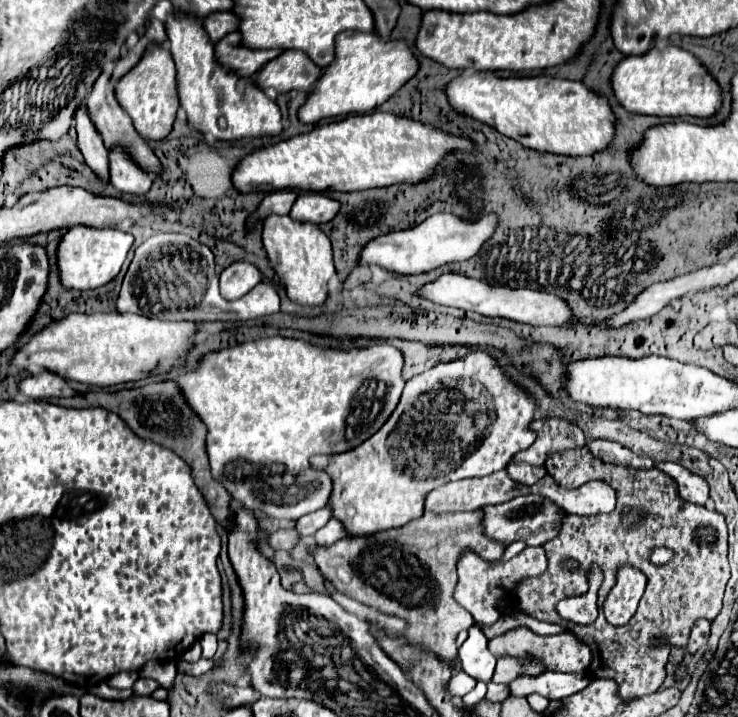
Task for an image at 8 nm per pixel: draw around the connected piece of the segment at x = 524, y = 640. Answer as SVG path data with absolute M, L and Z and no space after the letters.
M526 626L512 628L506 634L500 634L492 640L488 640L488 650L496 658L500 658L500 656L514 656L514 658L536 656L552 672L584 672L584 668L592 661L591 650L588 650L588 646L584 646L582 642L578 642L574 638L574 634L560 632L560 634L554 634L554 636L540 636L540 634L534 634Z

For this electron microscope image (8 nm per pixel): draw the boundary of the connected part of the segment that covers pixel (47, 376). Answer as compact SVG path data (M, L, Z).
M40 372L36 376L28 376L18 384L20 394L32 398L32 400L48 400L48 398L70 398L76 396L76 392L70 388L66 380L60 376L54 376L50 372Z

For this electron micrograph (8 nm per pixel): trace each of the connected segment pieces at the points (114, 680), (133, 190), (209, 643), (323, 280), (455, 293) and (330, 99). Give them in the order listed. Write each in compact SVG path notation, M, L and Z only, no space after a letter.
M118 672L118 674L110 676L110 678L106 680L106 684L108 684L110 688L122 690L122 688L132 688L132 684L136 682L136 678L138 678L138 672Z
M118 150L110 152L110 182L130 196L144 196L152 186L152 178Z
M206 633L199 640L202 648L202 658L213 659L218 647L216 635Z
M268 216L264 222L262 240L288 298L298 306L322 306L330 294L328 280L336 274L328 236L310 222L294 222L290 216Z
M442 274L436 280L420 286L414 294L424 298L424 300L430 300L434 304L454 306L454 308L460 308L460 310L472 310L472 312L478 312L478 314L484 314L484 316L502 316L502 318L510 318L510 320L516 320L516 322L538 324L538 326L560 326L560 324L574 318L574 314L566 306L566 302L560 300L558 296L554 296L554 294L536 292L536 290L530 290L530 288L512 290L512 288L504 288L504 286L490 286L482 280L466 278L466 276L460 276L460 274Z
M340 32L336 36L334 60L322 70L318 82L312 86L306 104L302 104L298 110L298 120L312 124L328 116L372 112L382 106L394 92L398 92L404 80L410 80L410 76L414 76L416 68L418 60L402 40L386 42L374 32Z

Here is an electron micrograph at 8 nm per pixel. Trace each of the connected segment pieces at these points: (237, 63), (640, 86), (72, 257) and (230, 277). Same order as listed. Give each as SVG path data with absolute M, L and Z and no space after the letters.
M238 32L226 34L222 40L214 44L214 56L220 66L238 76L254 76L270 58L276 58L280 52L246 52L240 48Z
M678 46L650 48L642 56L624 56L614 66L610 84L624 110L634 114L708 118L720 108L720 86L708 76L694 54Z
M90 226L68 228L68 232L60 238L56 248L56 266L60 284L68 290L94 290L108 284L120 272L120 266L124 264L130 246L132 236L116 228L110 230Z
M234 262L220 274L220 294L226 300L238 300L246 292L250 292L260 280L262 274L256 266L248 262Z

